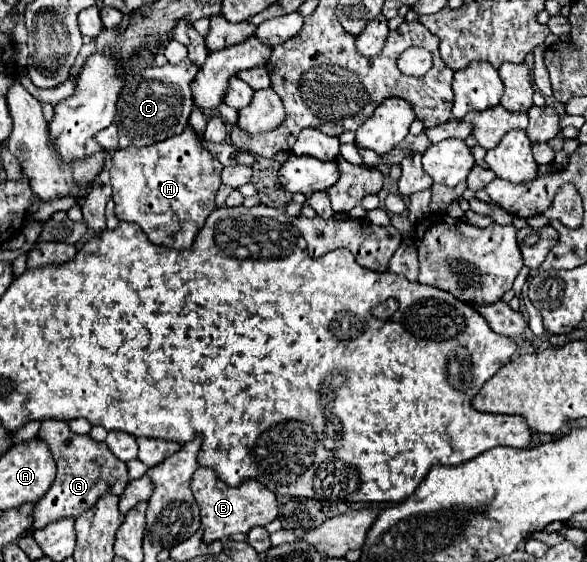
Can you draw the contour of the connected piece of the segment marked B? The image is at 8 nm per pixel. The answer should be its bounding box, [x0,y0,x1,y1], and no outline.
[190,468,278,544]

